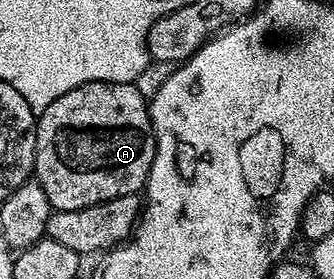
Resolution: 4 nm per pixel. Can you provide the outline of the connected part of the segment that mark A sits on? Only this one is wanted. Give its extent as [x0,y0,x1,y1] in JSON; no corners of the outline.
[32,81,156,211]

